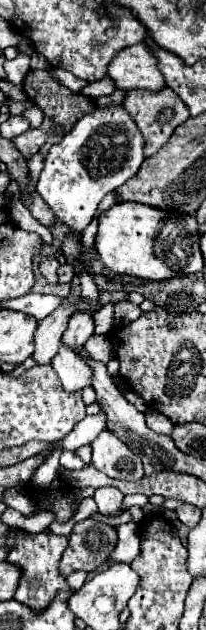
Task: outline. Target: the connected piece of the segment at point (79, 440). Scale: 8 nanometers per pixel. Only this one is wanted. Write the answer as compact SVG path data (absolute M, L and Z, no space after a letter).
M97 414L97 416L85 416L69 436L65 436L61 442L63 450L77 450L85 444L91 444L101 432L105 430L105 418L103 414Z

